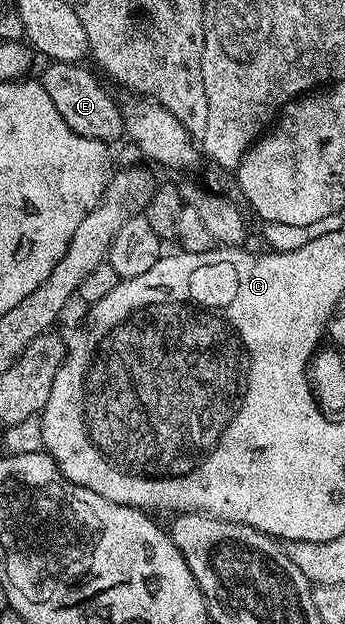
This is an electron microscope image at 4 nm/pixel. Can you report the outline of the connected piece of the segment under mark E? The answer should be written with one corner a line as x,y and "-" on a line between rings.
50,61
47,69
40,74
44,91
52,98
52,107
60,111
60,119
76,131
76,135
84,135
88,139
115,143
124,137
124,113
110,93
89,73
82,63
72,61

